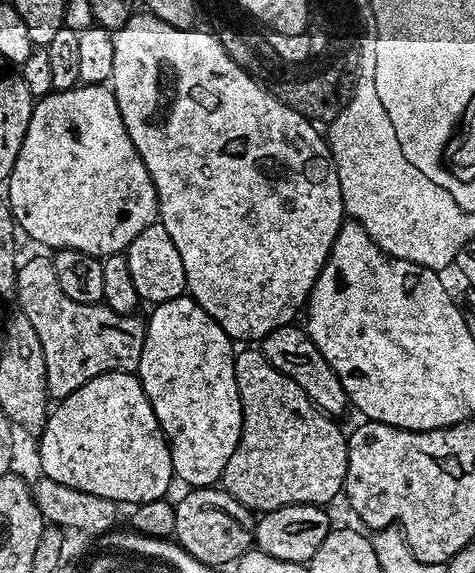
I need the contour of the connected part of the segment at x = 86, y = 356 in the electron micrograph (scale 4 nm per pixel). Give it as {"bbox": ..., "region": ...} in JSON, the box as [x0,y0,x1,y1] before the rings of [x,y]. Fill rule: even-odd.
{"bbox":[16,256,147,402],"region":[[[35,256],[32,260],[25,259],[18,265],[18,272],[16,274],[16,301],[17,306],[21,311],[25,312],[25,316],[29,318],[33,324],[34,330],[37,330],[37,335],[41,340],[41,349],[45,354],[45,378],[48,382],[48,394],[52,401],[58,402],[66,398],[73,390],[77,390],[85,382],[89,382],[93,378],[97,378],[101,374],[106,372],[129,372],[134,373],[139,367],[141,362],[141,350],[143,349],[143,343],[145,342],[145,334],[147,333],[147,325],[142,319],[138,320],[138,315],[132,314],[130,316],[122,316],[121,314],[109,310],[104,303],[98,304],[82,304],[81,302],[75,302],[68,297],[61,290],[61,285],[57,280],[57,274],[54,273],[54,266],[52,261],[46,256]]]}

